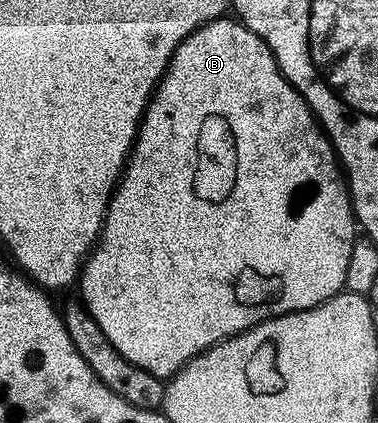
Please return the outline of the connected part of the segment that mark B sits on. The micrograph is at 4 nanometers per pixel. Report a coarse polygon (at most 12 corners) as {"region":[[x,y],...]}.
{"region":[[237,19],[180,42],[80,300],[169,378],[347,287],[329,138]]}

